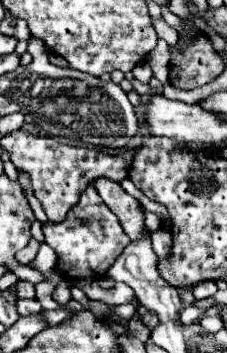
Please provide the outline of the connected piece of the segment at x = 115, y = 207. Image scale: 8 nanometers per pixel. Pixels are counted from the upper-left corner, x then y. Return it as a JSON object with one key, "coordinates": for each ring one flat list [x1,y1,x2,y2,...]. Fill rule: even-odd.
{"coordinates":[[97,178,93,180,93,186,97,194,103,198,107,208,119,218,125,234,131,240,137,240,141,236,151,236,151,232,143,224,143,208,139,202,129,196,119,182,113,182,109,178]]}

